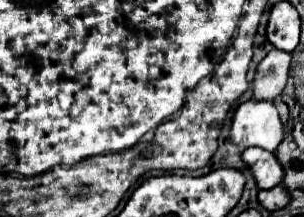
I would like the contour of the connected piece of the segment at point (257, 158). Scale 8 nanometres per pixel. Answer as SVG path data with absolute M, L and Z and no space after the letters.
M249 147L241 153L245 165L249 167L249 171L255 177L255 183L259 189L273 189L275 185L281 183L283 179L283 169L277 163L275 155L259 149L259 147Z

